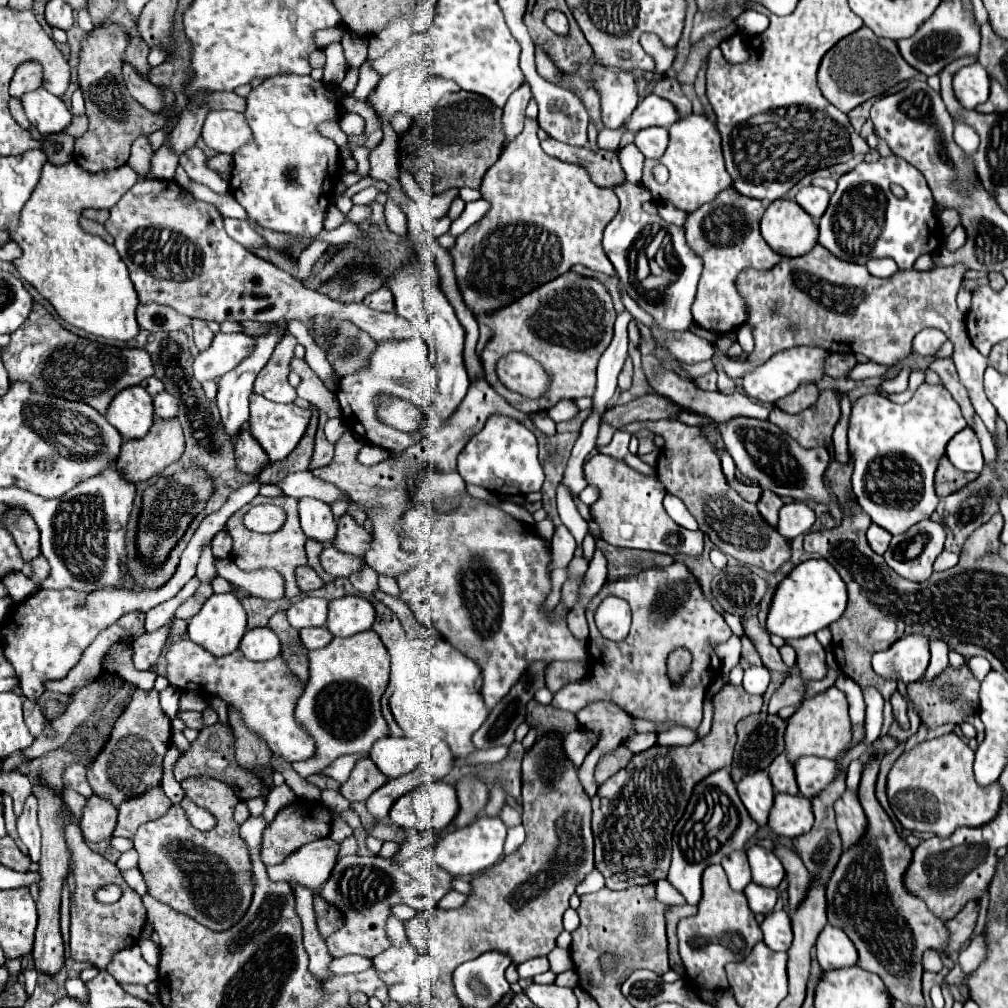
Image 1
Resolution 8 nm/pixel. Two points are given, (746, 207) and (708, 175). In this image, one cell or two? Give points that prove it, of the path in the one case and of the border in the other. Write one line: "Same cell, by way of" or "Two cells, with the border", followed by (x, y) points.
Two cells, with the border (687, 213), (694, 212), (694, 210), (702, 207), (702, 204), (712, 202), (722, 190), (731, 187)

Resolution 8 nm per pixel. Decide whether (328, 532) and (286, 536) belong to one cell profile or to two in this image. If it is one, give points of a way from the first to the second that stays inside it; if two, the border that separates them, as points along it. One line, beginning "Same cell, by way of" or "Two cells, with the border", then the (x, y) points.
Two cells, with the border (297, 499), (299, 521), (302, 530), (304, 531), (304, 534), (307, 536), (307, 539)

